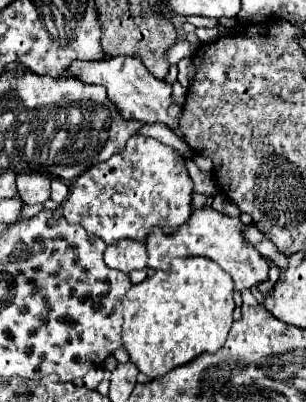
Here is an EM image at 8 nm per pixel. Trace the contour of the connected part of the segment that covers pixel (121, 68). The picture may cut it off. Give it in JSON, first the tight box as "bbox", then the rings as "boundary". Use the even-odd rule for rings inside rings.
{"bbox":[69,56,183,136],"boundary":[[[119,56],[111,60],[75,60],[73,64],[69,64],[69,72],[81,82],[105,86],[107,96],[111,96],[111,102],[121,110],[123,118],[135,118],[145,124],[163,122],[169,128],[173,128],[179,136],[183,136],[177,124],[179,114],[183,112],[181,110],[183,106],[173,104],[171,86],[165,80],[157,80],[139,60],[127,58],[127,56]]]}

